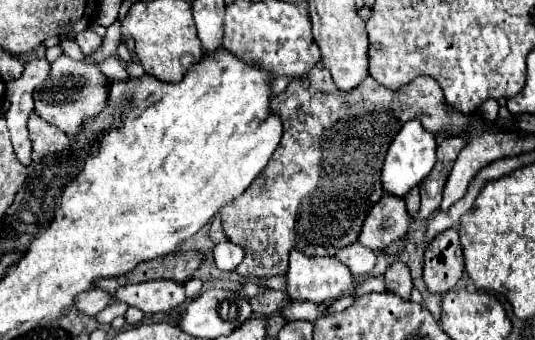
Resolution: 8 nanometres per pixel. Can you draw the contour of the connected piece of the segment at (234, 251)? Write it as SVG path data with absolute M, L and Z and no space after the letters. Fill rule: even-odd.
M226 240L214 248L214 262L224 272L234 270L242 262L242 258L244 258L244 246L240 244Z

